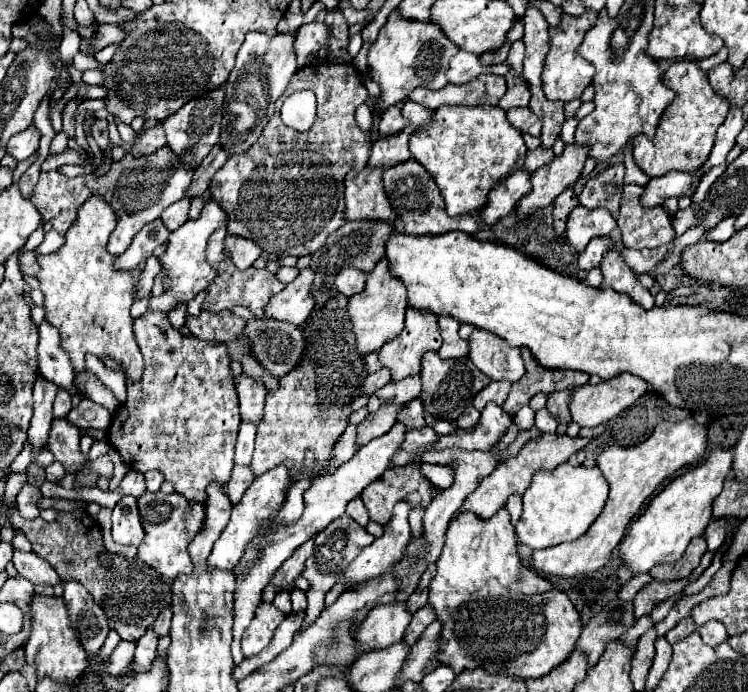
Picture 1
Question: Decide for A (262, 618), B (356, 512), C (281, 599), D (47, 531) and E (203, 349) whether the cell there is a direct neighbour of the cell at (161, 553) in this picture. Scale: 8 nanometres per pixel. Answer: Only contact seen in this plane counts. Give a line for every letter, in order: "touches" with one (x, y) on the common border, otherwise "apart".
A: apart
B: apart
C: apart
D: touches (153, 568)
E: touches (187, 498)

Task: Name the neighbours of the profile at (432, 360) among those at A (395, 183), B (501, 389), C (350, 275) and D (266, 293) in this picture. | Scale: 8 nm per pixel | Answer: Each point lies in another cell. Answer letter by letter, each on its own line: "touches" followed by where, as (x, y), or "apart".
A: apart
B: touches (480, 391)
C: apart
D: apart

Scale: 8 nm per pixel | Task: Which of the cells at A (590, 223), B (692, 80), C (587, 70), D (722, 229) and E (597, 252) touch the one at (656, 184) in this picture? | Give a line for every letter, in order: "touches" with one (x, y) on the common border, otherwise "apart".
A: apart
B: touches (672, 170)
C: apart
D: apart
E: apart

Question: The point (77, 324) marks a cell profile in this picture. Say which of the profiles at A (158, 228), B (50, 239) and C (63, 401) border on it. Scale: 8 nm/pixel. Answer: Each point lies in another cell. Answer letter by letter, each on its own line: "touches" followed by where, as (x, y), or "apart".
A: touches (118, 268)
B: touches (56, 249)
C: apart

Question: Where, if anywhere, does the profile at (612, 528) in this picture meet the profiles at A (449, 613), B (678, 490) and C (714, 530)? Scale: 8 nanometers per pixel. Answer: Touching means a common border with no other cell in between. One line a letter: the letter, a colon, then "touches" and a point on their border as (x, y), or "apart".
A: touches (534, 568)
B: touches (698, 463)
C: apart

